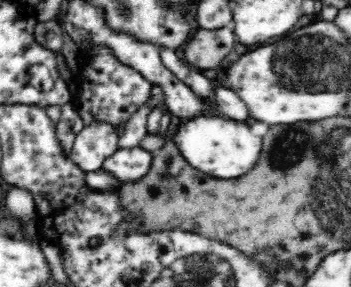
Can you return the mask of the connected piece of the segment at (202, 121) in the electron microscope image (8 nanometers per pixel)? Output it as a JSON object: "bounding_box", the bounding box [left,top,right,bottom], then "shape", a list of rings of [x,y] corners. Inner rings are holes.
{"bounding_box":[174,115,262,179],"shape":[[[221,115],[197,117],[180,124],[174,140],[183,157],[203,173],[214,178],[235,179],[249,173],[261,157],[262,138],[257,137],[247,122],[237,121]]]}

